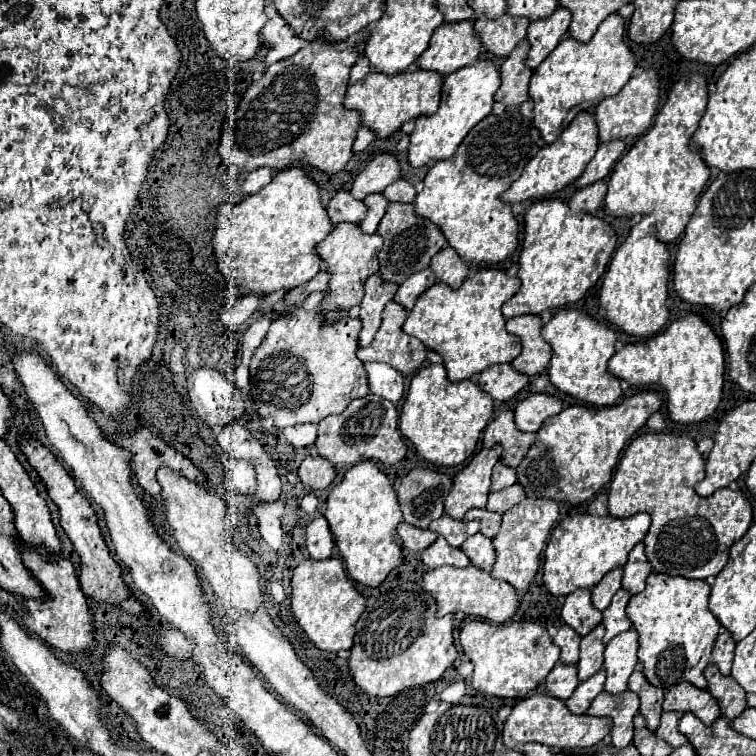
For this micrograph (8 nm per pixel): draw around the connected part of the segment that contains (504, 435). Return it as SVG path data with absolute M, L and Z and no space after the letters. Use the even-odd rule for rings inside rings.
M506 410L500 412L484 430L484 446L490 448L494 442L502 444L504 452L500 460L508 466L518 466L520 460L526 456L526 452L532 448L532 442L536 442L536 432L522 432L516 428L514 412Z

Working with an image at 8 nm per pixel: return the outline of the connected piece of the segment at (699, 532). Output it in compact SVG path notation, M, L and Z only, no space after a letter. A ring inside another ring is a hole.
M646 434L634 438L616 472L614 480L608 490L608 508L614 518L626 518L636 512L648 512L652 516L650 534L646 536L646 556L656 572L672 574L672 576L686 576L686 578L700 578L706 580L722 572L728 562L730 546L746 534L752 524L752 504L744 496L744 492L734 492L730 488L714 492L710 498L702 498L694 492L694 486L704 478L706 458L700 454L698 444L694 438L684 434Z

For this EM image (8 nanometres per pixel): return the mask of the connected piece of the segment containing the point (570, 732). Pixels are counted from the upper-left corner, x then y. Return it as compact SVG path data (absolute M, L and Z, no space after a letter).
M532 694L518 700L504 724L504 744L512 750L520 750L526 742L542 742L546 746L558 748L588 748L598 744L612 730L612 718L590 716L590 714L572 714L564 700L548 694Z

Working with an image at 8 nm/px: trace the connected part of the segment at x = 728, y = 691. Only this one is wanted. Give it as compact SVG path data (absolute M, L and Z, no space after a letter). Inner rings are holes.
M714 662L704 670L704 676L708 680L708 692L712 696L716 696L720 702L722 714L728 720L738 718L744 712L744 708L748 706L746 704L746 690L732 676L720 674L720 670Z

